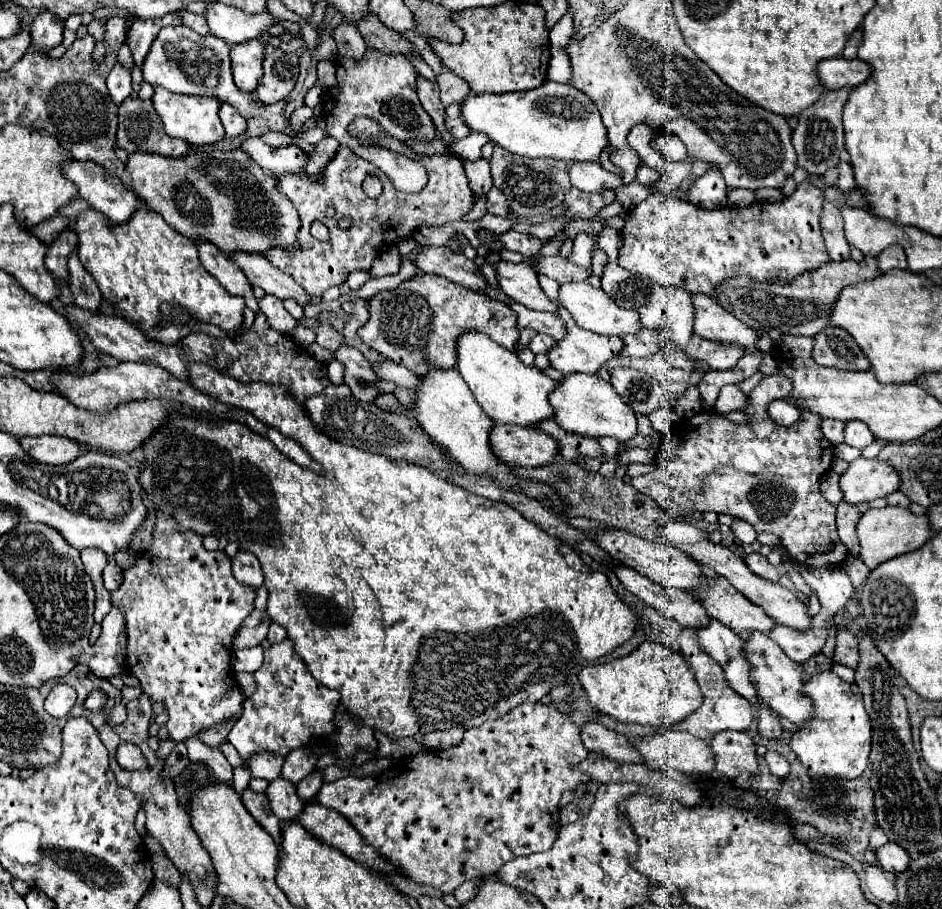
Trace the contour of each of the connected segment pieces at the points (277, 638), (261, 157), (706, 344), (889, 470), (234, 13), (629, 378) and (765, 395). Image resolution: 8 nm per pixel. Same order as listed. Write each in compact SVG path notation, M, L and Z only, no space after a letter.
M271 622L271 626L269 626L269 636L267 636L267 640L273 643L281 642L281 640L285 640L285 636L287 636L287 632L285 632L285 628L281 626L281 624L277 624L277 622Z
M249 138L243 142L241 148L263 168L265 174L271 174L275 178L285 174L307 176L305 166L309 156L295 144L285 148L271 148L261 138Z
M693 334L693 338L685 346L685 354L693 360L707 362L711 370L729 370L745 352L743 348L735 348L733 344L715 344Z
M857 458L841 476L841 490L845 494L845 502L849 504L885 498L887 494L897 492L899 486L899 472L891 464L881 460Z
M211 4L207 8L205 18L211 28L211 34L219 36L231 46L253 38L259 40L267 28L279 24L279 18L275 18L269 10L263 10L259 14L249 14L227 4Z
M631 368L611 370L611 384L615 386L623 402L639 414L649 414L651 410L659 408L665 402L661 384L639 370Z
M764 376L759 385L748 395L749 401L774 401L784 399L792 390L792 383L787 376Z

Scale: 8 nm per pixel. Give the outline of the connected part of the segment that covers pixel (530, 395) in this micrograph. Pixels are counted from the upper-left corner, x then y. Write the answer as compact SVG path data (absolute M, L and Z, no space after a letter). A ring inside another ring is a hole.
M463 334L457 344L457 370L467 382L471 394L481 404L487 416L495 422L535 426L543 420L553 418L553 406L549 404L549 394L555 390L557 382L545 372L525 366L515 352L495 344L485 334Z

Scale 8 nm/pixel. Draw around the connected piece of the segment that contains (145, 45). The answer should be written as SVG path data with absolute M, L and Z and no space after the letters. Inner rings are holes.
M173 12L163 18L151 18L151 20L135 18L131 24L131 30L129 30L129 40L127 40L135 64L141 66L143 58L147 56L147 52L151 48L151 42L155 40L157 32L163 26L179 26L179 24L181 24L181 18L179 18L179 14L173 14Z

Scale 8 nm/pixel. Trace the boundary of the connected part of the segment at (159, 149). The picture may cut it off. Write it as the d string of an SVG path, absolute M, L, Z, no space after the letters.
M127 98L119 106L119 130L117 130L117 146L123 148L127 154L133 152L151 152L151 154L161 154L169 158L181 158L189 154L189 144L183 140L175 140L165 134L163 124L153 108L151 100L141 100L141 98Z

